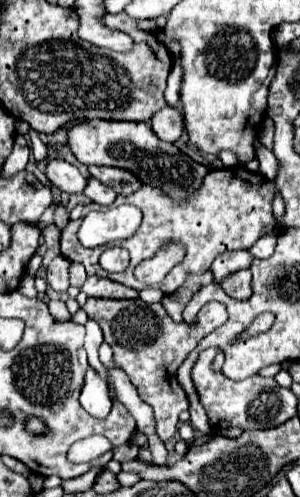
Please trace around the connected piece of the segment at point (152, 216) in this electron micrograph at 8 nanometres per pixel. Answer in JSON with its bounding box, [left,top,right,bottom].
[61,168,275,294]

